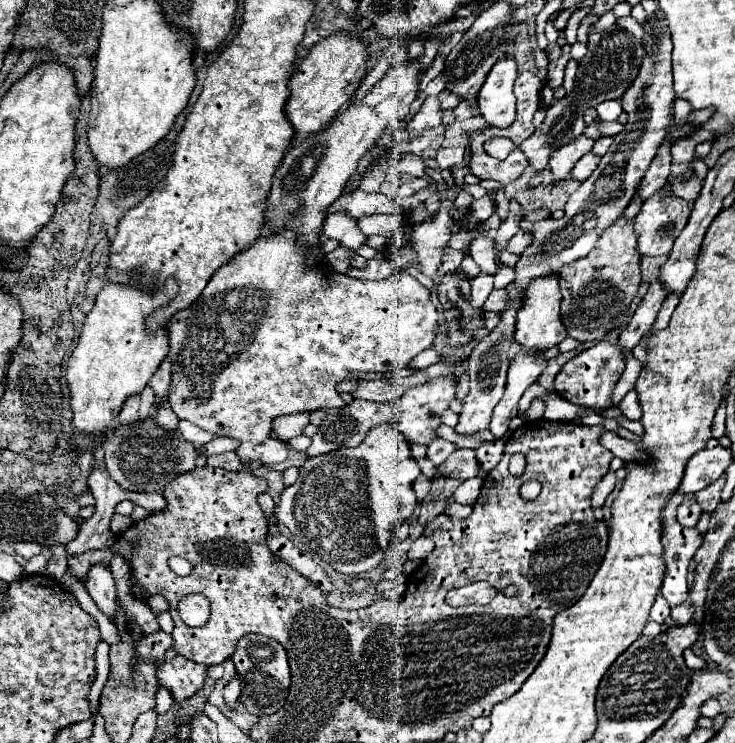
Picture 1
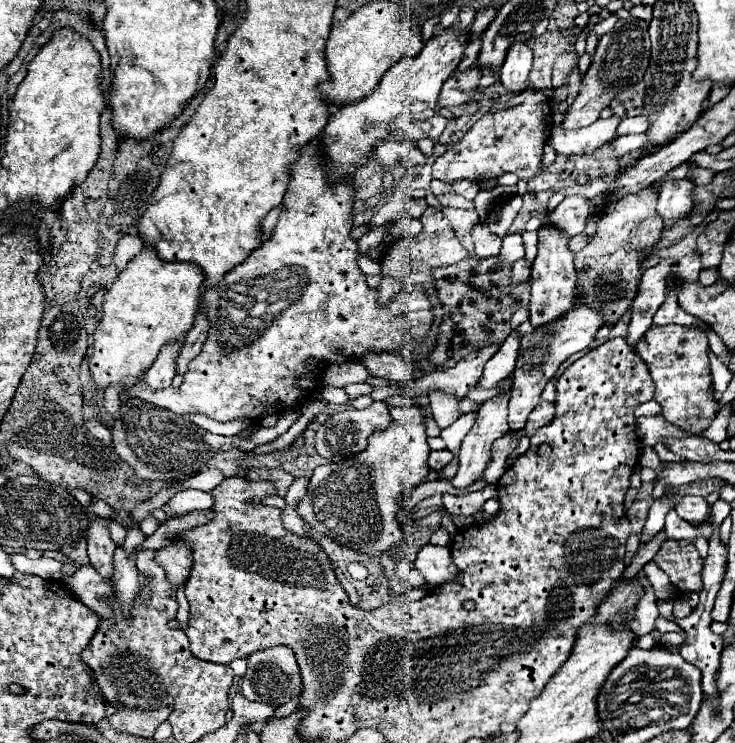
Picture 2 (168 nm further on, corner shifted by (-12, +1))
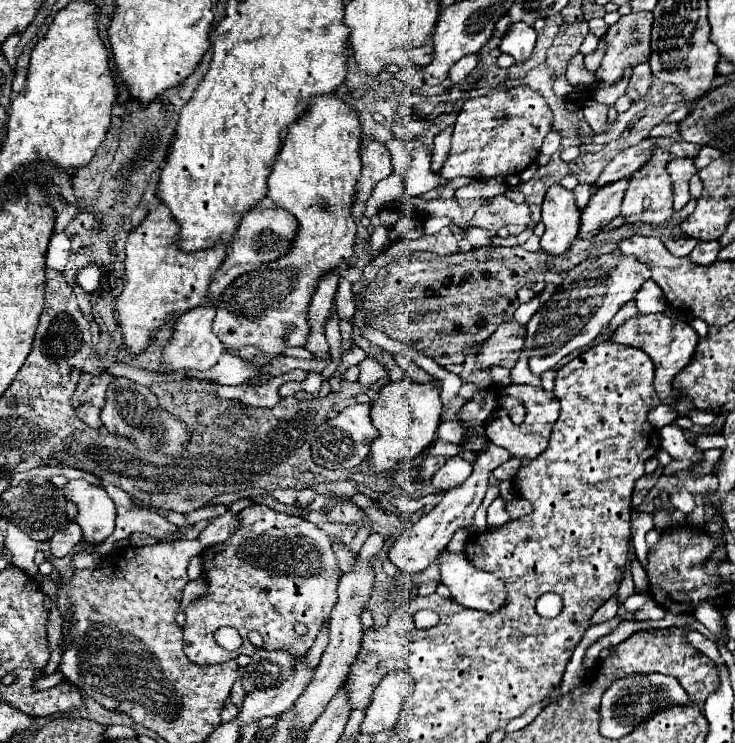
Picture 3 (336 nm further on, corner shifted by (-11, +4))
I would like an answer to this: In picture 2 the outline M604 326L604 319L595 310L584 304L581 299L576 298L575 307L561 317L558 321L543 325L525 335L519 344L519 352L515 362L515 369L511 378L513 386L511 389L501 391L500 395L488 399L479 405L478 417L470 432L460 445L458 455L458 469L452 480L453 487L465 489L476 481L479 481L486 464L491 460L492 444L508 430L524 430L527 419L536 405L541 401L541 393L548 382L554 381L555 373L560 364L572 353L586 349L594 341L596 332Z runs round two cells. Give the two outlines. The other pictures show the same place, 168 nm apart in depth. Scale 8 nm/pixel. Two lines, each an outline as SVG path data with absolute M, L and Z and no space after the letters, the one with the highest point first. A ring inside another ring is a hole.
M576 298L575 307L558 321L543 325L525 335L519 344L519 352L515 362L515 369L511 378L513 386L509 397L508 425L511 431L524 430L527 419L536 405L541 401L541 393L548 382L554 381L555 373L560 364L572 353L586 349L594 341L596 332L604 326L604 319L595 310Z
M506 389L505 391L502 390L500 395L496 395L496 397L492 397L479 405L476 422L472 429L470 429L470 432L467 433L466 437L464 437L462 445L460 445L458 469L454 478L449 480L453 487L460 490L465 489L469 485L481 479L482 472L485 471L486 464L491 460L492 444L500 437L505 436L506 432L510 430L508 425L509 397L511 397L511 389Z

